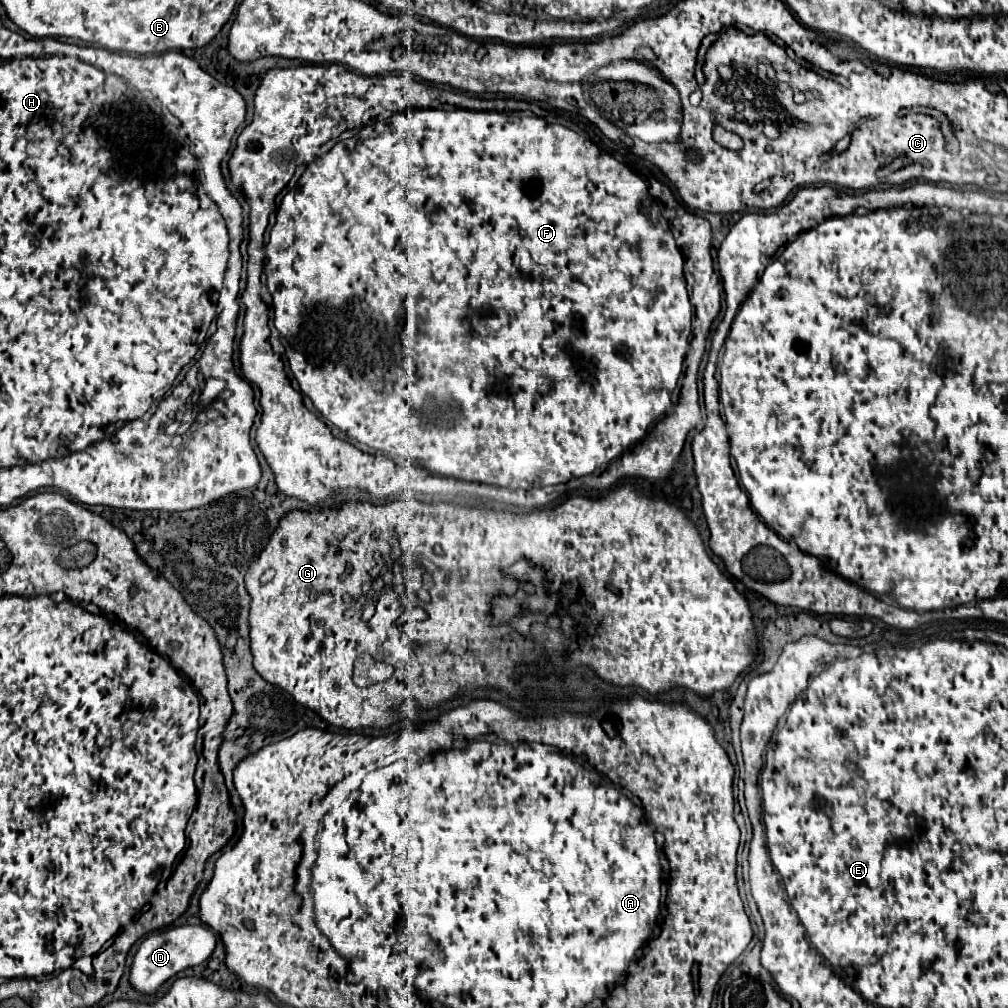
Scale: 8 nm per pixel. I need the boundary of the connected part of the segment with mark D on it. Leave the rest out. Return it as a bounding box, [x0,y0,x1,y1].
[130,926,216,994]

